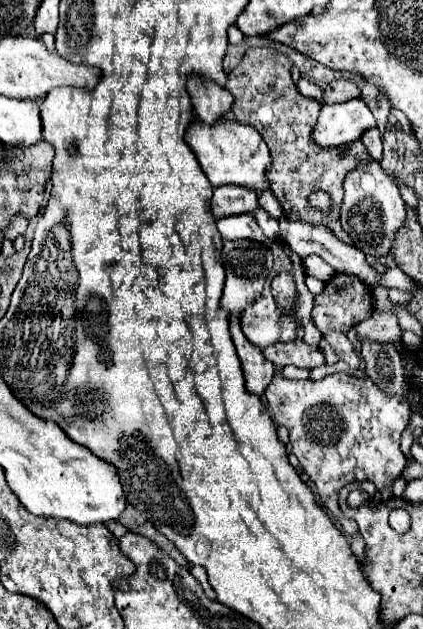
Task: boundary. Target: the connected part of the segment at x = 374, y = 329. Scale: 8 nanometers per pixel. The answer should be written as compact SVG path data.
M376 311L370 319L356 323L356 337L358 341L374 341L374 343L394 343L402 337L402 329L398 325L398 319L392 313L380 313Z

